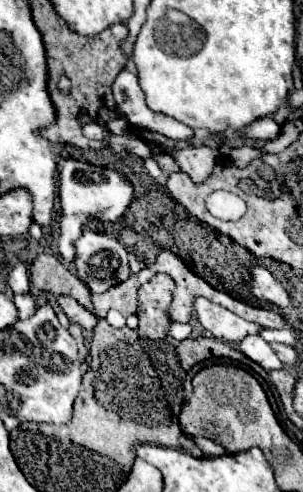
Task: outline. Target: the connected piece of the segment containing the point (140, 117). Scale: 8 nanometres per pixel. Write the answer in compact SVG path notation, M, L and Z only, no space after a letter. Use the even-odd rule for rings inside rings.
M127 70L119 72L119 76L113 82L113 96L115 96L121 118L127 118L127 122L133 128L157 132L171 140L191 140L193 138L193 128L165 114L153 112L145 104L145 94L139 86L139 78L135 72L127 72Z

